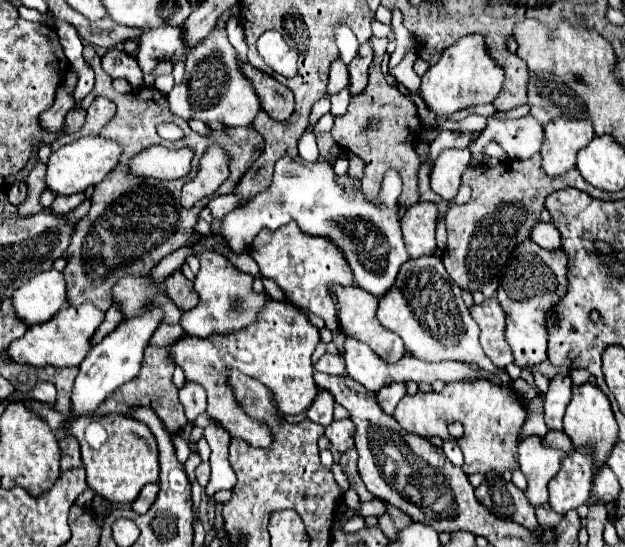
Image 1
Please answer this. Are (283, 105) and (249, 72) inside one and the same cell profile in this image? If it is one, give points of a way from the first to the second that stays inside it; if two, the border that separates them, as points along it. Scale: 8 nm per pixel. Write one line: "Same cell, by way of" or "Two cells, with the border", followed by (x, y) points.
Same cell, by way of (267, 91)

